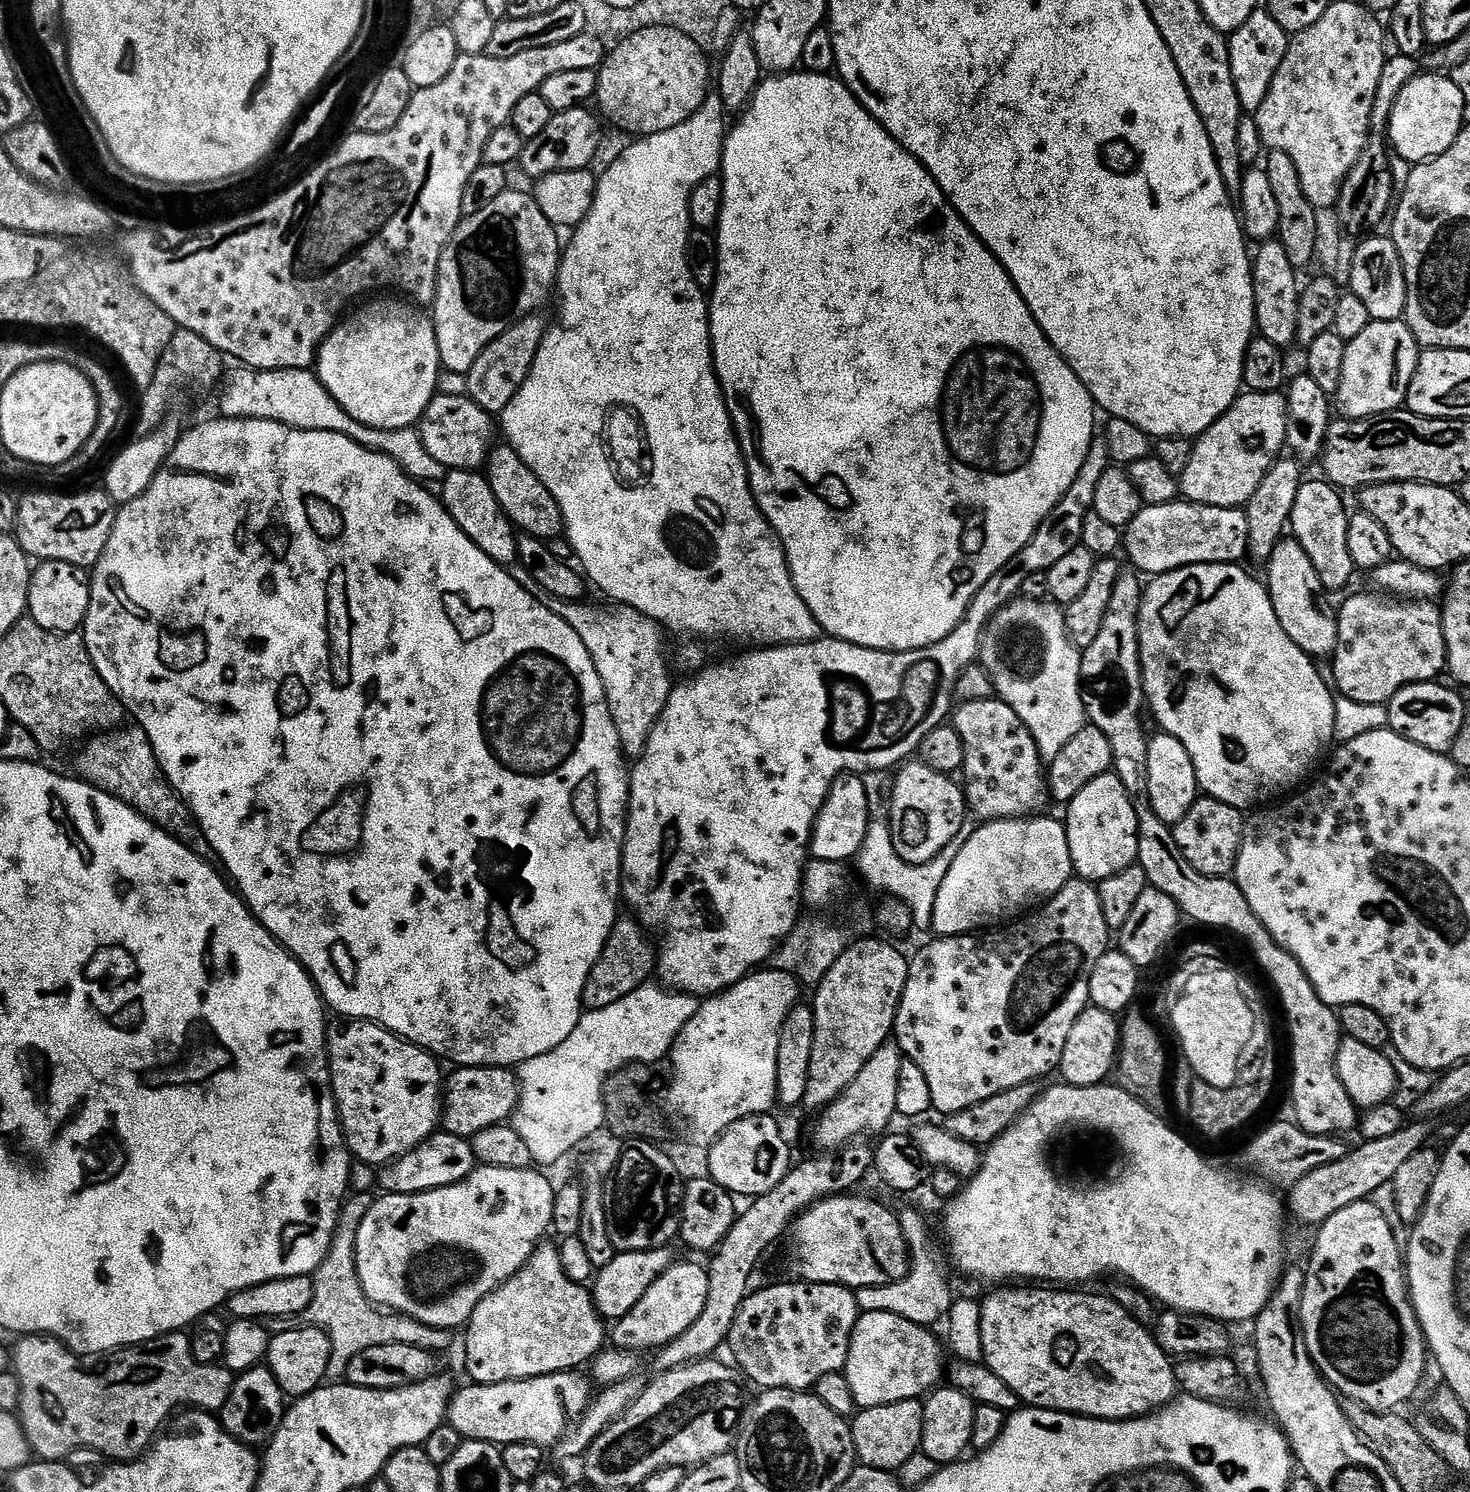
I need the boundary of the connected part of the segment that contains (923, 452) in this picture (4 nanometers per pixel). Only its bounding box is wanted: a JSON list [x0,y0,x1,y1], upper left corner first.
[708,70,1097,652]

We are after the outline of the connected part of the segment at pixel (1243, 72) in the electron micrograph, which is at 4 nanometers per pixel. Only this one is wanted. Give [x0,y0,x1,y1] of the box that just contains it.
[1228,10,1289,114]

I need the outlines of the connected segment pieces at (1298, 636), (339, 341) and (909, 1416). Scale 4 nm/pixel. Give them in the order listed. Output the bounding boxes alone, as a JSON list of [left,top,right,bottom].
[[1266,538,1337,657],[319,302,442,432],[850,1399,922,1473]]

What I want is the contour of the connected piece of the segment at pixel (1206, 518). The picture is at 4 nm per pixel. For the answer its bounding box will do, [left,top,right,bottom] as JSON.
[1122,502,1248,574]

